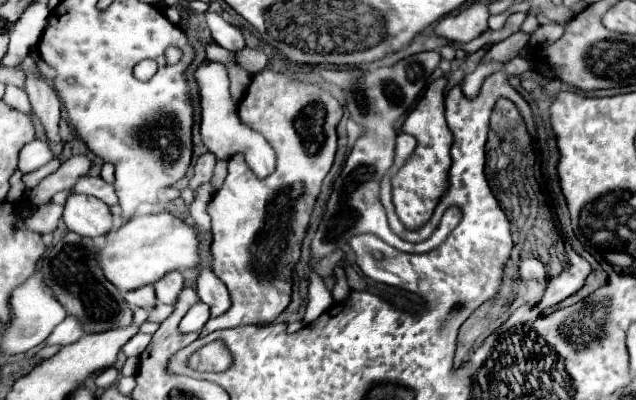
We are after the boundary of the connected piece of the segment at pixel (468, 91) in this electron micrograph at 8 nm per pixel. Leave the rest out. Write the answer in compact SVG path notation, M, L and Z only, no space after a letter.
M484 62L484 64L478 64L478 68L476 68L472 74L468 74L468 76L464 78L464 82L460 84L462 92L464 92L468 98L474 98L474 96L478 94L478 90L480 90L484 78L486 78L488 74L500 70L500 68L502 68L502 64L496 64L496 62Z

